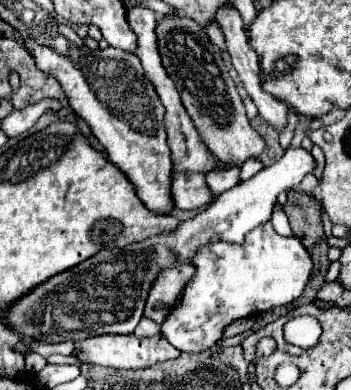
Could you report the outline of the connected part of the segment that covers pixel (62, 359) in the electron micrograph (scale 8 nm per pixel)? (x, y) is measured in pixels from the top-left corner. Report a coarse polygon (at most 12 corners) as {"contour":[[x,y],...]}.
{"contour":[[52,354],[46,357],[50,364],[74,364],[84,368],[72,355]]}

